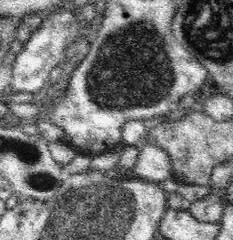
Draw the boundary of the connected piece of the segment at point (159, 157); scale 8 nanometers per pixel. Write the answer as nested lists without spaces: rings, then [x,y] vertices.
[[[145,140],[137,147],[139,156],[133,166],[133,174],[138,179],[158,183],[172,177],[172,160],[163,148]]]

